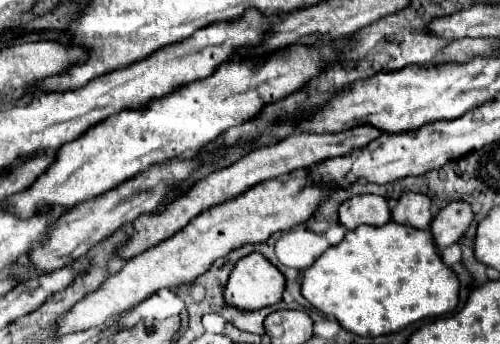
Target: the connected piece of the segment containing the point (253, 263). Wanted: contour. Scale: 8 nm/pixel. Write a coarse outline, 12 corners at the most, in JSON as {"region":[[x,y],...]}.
{"region":[[261,254],[241,258],[225,304],[259,310],[281,300],[283,274]]}

